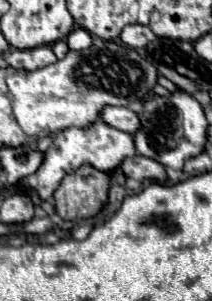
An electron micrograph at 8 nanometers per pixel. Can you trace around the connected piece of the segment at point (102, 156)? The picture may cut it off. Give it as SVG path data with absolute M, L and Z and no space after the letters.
M97 121L93 125L89 125L87 129L65 129L57 133L57 139L51 143L51 147L43 153L43 163L41 167L23 179L23 183L19 183L21 187L29 187L33 189L41 201L47 201L53 197L53 191L59 187L63 175L75 173L81 165L91 165L103 173L111 173L113 169L117 169L121 165L123 159L133 157L135 155L135 141L133 135L117 131L115 127L107 125L105 121Z

